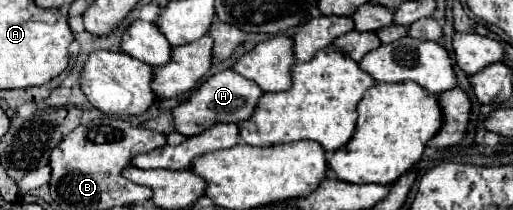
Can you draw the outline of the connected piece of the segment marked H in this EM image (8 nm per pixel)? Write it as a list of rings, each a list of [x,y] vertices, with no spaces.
[[[220,71],[216,75],[212,75],[206,83],[202,83],[186,103],[182,103],[180,107],[176,107],[172,111],[174,115],[174,125],[176,125],[176,131],[182,133],[182,135],[198,135],[202,131],[206,131],[208,127],[212,127],[214,123],[240,123],[240,121],[246,121],[250,119],[250,115],[254,113],[256,105],[258,105],[258,99],[262,97],[262,89],[238,75],[236,71]]]

